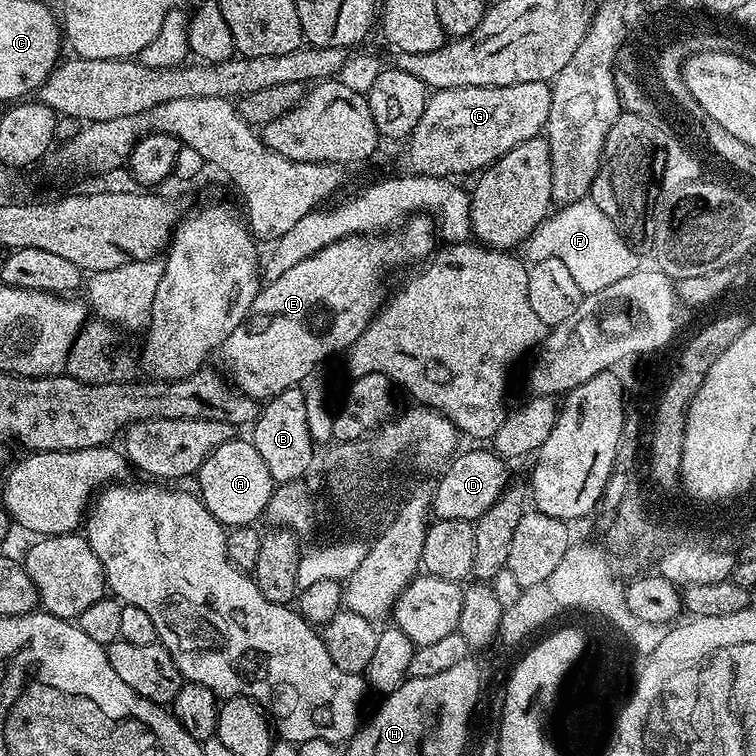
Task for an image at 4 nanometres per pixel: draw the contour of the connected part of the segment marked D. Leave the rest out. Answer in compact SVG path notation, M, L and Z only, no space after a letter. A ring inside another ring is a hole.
M486 450L461 451L443 469L444 474L436 488L433 487L430 505L437 519L475 522L504 492L510 480L507 463L495 451Z

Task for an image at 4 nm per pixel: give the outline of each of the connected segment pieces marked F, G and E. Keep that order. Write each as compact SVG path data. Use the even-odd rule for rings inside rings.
M590 198L576 200L553 211L534 229L526 241L526 248L529 261L558 258L558 262L566 262L570 274L574 274L574 282L578 282L584 294L602 290L618 282L618 278L626 278L626 274L636 271L638 267L637 253L632 245L620 235L610 218L606 218L606 214L602 214L602 210L598 210Z
M547 82L514 83L500 87L456 87L433 91L422 117L418 120L402 158L405 168L413 175L454 178L456 174L471 174L487 169L498 157L504 156L523 141L532 140L541 135L547 127L550 102L552 101L551 85Z
M417 214L403 221L399 230L379 238L347 236L306 258L306 262L298 262L282 278L267 281L254 298L246 327L235 328L224 339L222 353L228 359L231 383L257 402L273 400L282 390L303 385L316 364L339 352L341 355L376 317L386 300L386 291L380 285L384 264L427 261L437 247L436 240L433 217Z

